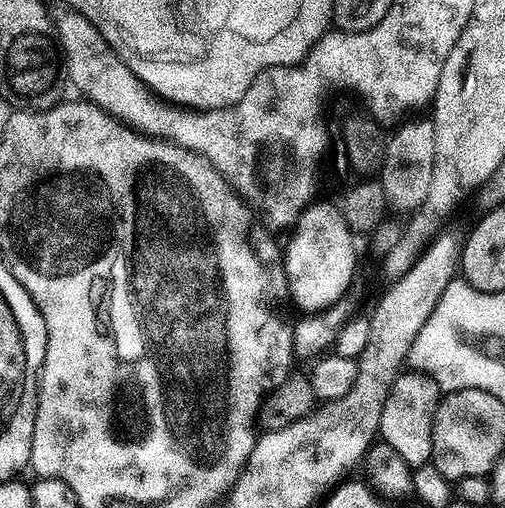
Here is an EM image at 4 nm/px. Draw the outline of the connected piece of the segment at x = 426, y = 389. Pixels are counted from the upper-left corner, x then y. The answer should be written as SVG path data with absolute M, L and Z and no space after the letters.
M405 370L395 378L391 394L387 394L387 402L383 402L380 439L389 444L413 470L432 461L431 430L437 403L441 401L442 395L441 387L429 376Z

